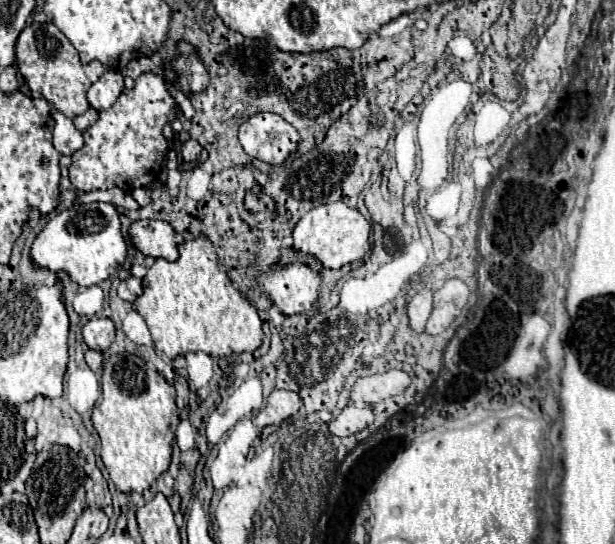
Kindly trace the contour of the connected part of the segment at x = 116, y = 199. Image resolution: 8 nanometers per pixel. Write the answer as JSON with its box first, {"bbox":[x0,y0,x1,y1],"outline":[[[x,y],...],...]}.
{"bbox":[78,187,140,210],"outline":[[[113,187],[112,190],[94,190],[87,192],[82,196],[78,196],[78,200],[83,204],[92,202],[111,203],[114,206],[128,208],[128,210],[138,210],[140,208],[130,193],[120,190],[118,187]]]}

